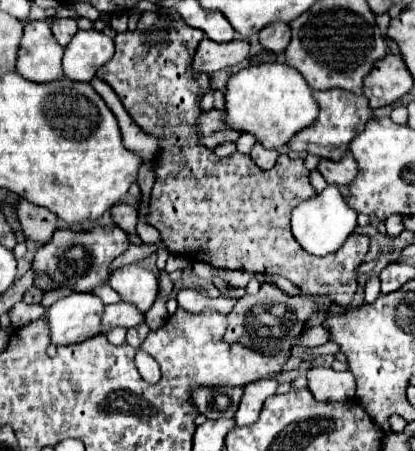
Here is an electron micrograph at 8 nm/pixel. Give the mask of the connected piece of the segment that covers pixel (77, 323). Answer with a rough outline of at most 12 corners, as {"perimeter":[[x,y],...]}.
{"perimeter":[[70,293],[42,319],[56,345],[100,333],[104,303]]}

